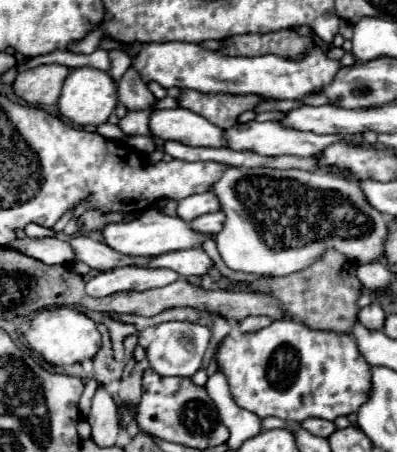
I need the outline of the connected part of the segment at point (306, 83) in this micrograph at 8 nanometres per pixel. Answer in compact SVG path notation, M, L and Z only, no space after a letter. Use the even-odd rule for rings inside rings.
M163 42L163 44L143 44L137 56L131 60L131 68L143 78L143 82L151 82L149 90L157 100L167 96L165 88L181 88L181 90L197 90L207 94L257 94L261 98L273 100L295 100L307 94L321 92L339 70L339 62L327 58L327 54L313 46L299 60L283 58L277 54L265 56L225 56L215 50L207 50L201 44L185 44L185 42Z

